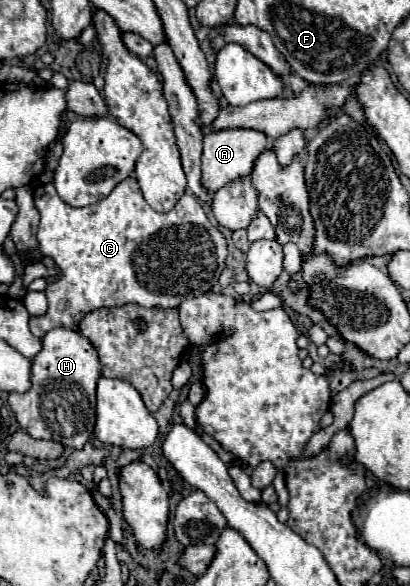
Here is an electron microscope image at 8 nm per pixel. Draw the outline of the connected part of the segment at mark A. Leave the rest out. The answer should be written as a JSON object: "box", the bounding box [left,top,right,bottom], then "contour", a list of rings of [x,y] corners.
{"box":[202,128,268,192],"contour":[[[228,128],[228,130],[218,130],[218,132],[208,132],[204,134],[204,152],[202,152],[202,182],[210,192],[216,192],[224,184],[248,176],[254,168],[254,160],[266,150],[268,140],[262,132],[258,130],[248,130],[248,128]]]}

